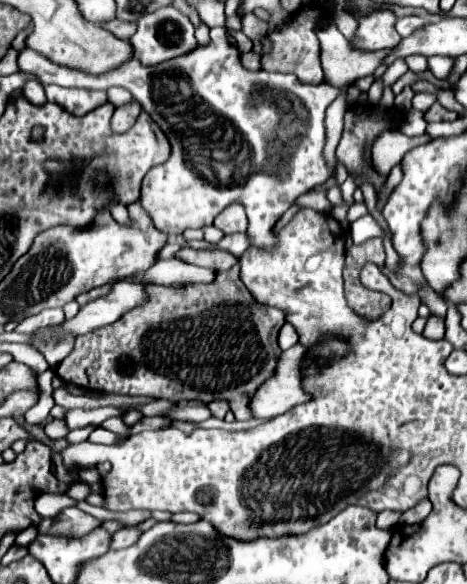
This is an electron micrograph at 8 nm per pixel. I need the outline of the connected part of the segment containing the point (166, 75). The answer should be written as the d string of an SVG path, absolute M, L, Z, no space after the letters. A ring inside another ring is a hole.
M222 26L210 30L210 44L196 46L194 52L188 52L186 56L176 56L174 60L166 60L156 66L144 66L134 58L122 64L122 68L116 68L114 72L106 72L104 76L92 76L74 68L58 66L28 48L18 52L18 66L22 72L34 74L44 86L58 84L66 88L88 90L108 90L112 86L126 88L144 108L144 112L148 112L150 118L162 128L172 146L170 160L166 160L166 164L154 166L142 180L142 206L146 208L154 226L160 232L182 234L186 228L208 226L228 204L242 202L248 216L248 234L252 240L250 246L270 248L276 240L274 224L278 222L278 218L292 206L292 202L300 194L312 190L316 184L324 184L334 174L334 170L330 168L330 164L326 164L324 158L324 112L338 96L338 88L326 82L300 82L294 74L246 70L240 62L240 55L238 48L228 42L226 28ZM276 94L280 94L282 100L292 102L292 126L282 122L284 108L278 106ZM280 126L284 126L282 136L278 134Z

